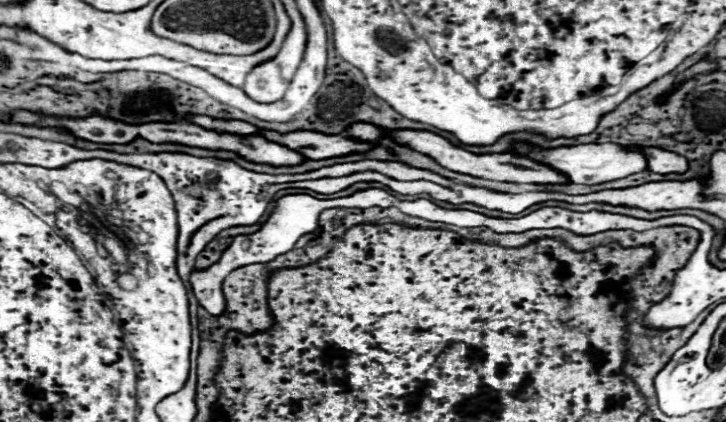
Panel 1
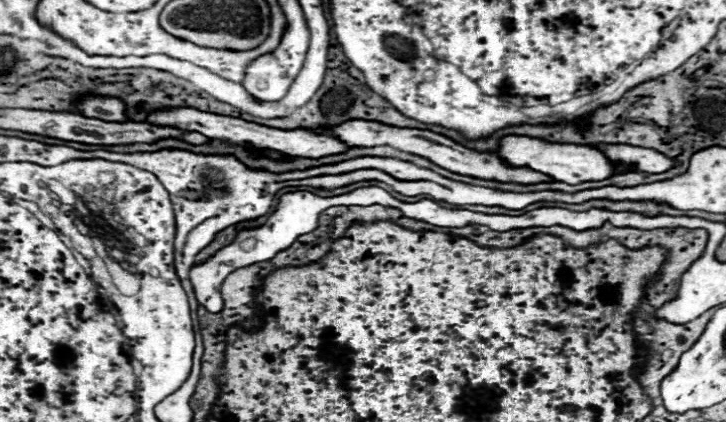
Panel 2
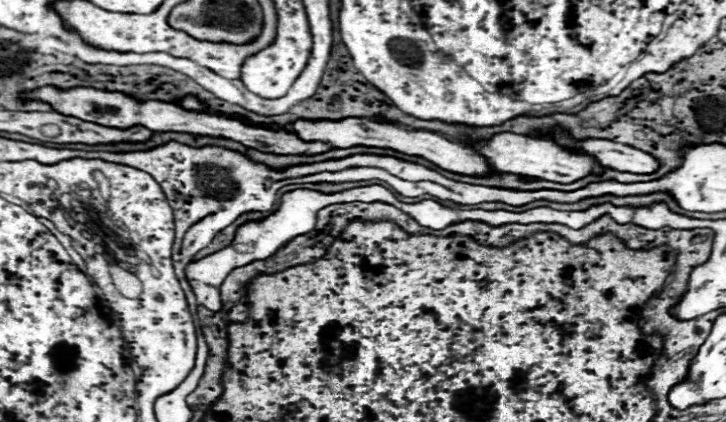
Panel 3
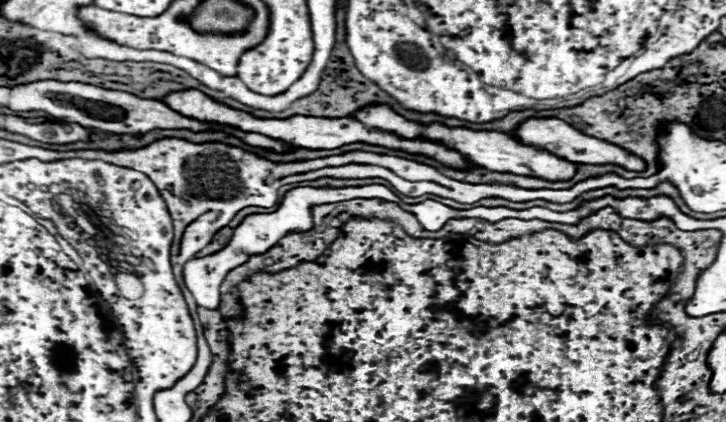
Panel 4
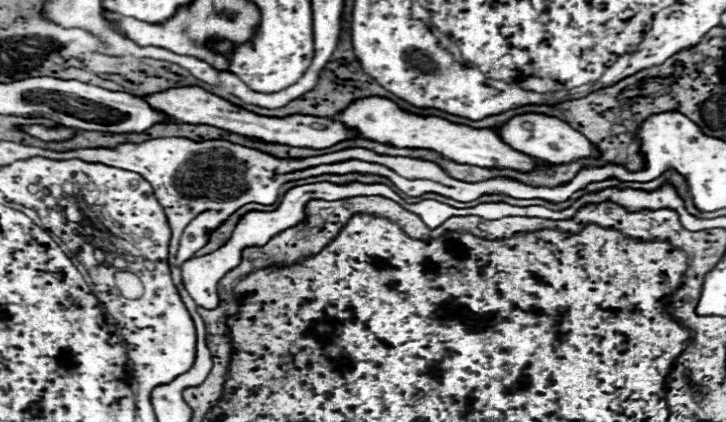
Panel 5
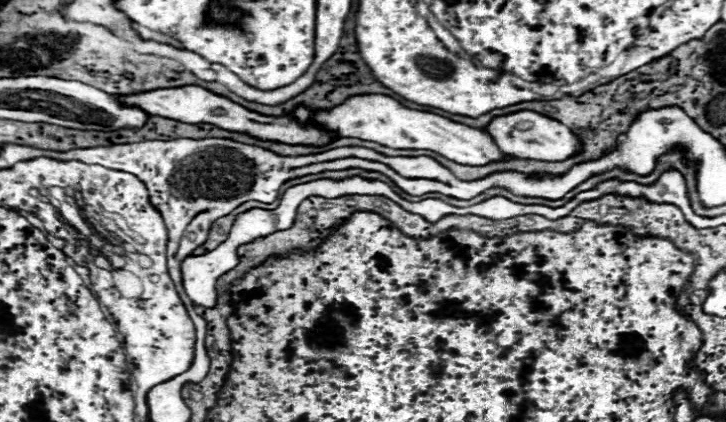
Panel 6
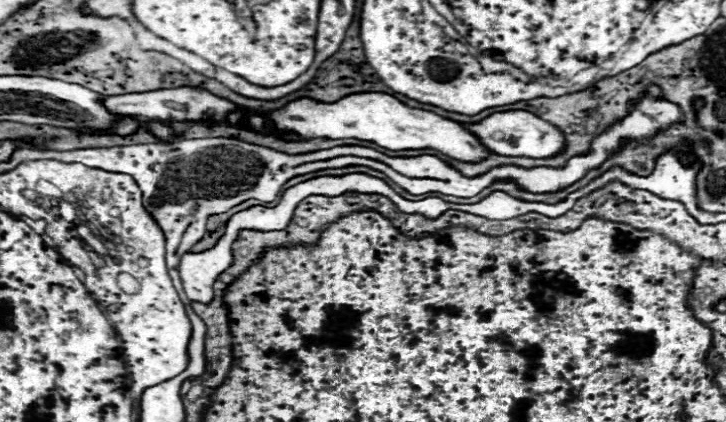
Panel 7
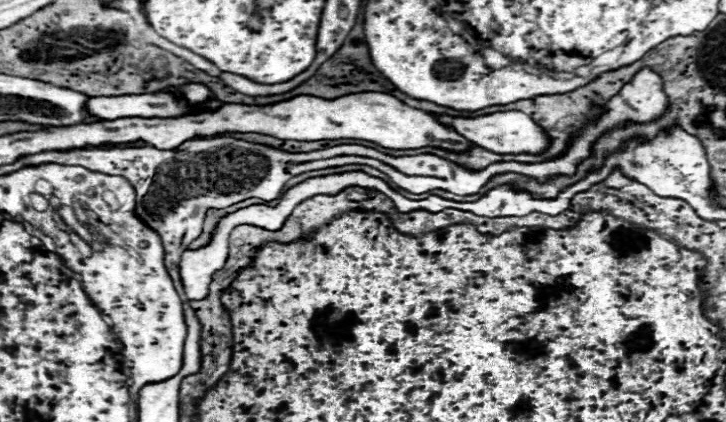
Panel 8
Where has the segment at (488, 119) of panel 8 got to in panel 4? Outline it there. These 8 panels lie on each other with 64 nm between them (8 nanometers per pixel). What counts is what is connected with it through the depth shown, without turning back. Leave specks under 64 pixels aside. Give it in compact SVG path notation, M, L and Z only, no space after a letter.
M544 118L544 120L526 120L516 132L514 132L516 138L520 138L524 144L530 144L530 146L538 146L538 148L546 148L550 150L552 154L560 156L560 158L566 158L566 160L574 160L574 162L582 162L582 164L616 164L616 166L622 166L626 170L634 170L634 172L644 172L646 170L646 162L622 148L616 148L614 144L606 144L606 140L594 140L592 136L586 136L586 134L580 134L576 132L574 128L570 128L570 124L564 124L562 120L550 120L550 118Z

